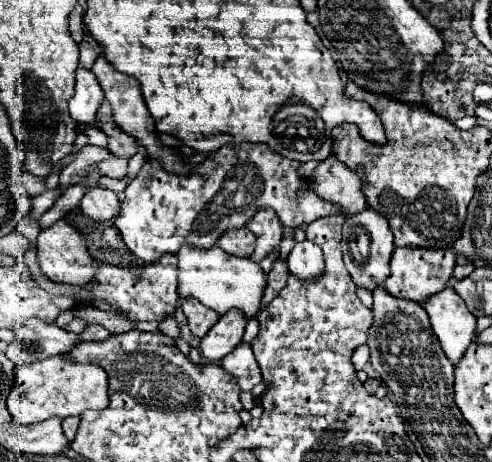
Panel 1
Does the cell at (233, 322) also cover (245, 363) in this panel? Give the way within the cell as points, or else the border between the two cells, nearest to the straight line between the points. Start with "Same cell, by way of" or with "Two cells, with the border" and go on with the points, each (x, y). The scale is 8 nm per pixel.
Two cells, with the border (218, 363), (221, 362), (221, 360), (224, 359), (226, 355), (228, 355), (228, 353), (231, 353), (241, 342), (243, 342)

